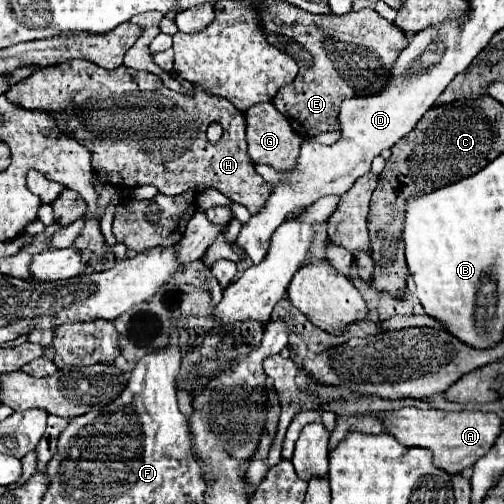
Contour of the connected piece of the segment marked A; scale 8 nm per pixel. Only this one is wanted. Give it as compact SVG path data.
M399 408L385 414L377 414L385 418L387 432L393 434L403 446L419 446L429 448L435 456L435 464L449 474L463 472L463 468L471 468L477 458L485 456L493 442L497 440L499 432L503 430L503 422L495 412L481 412L481 410L461 410L461 412L447 412L447 410L423 410L423 408Z

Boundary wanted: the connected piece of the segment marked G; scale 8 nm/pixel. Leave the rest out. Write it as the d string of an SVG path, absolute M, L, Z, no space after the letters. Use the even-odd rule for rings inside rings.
M271 102L255 104L245 112L247 120L247 144L249 144L249 156L255 164L271 164L277 170L291 170L301 146L301 136L293 132L291 124L283 114L277 112L277 108Z

